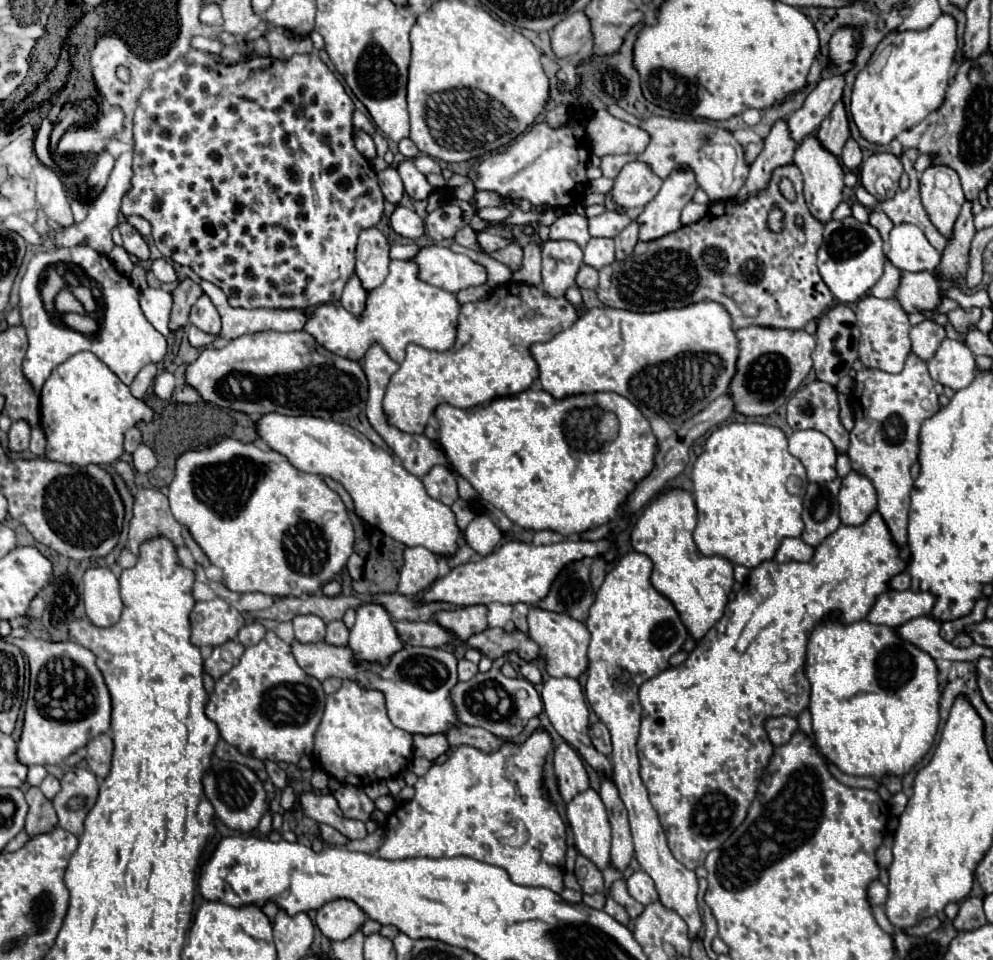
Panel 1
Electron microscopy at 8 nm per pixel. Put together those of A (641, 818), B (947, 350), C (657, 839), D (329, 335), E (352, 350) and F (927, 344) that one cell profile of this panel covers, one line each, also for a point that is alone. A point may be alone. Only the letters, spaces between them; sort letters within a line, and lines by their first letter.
A C
B
D E
F

